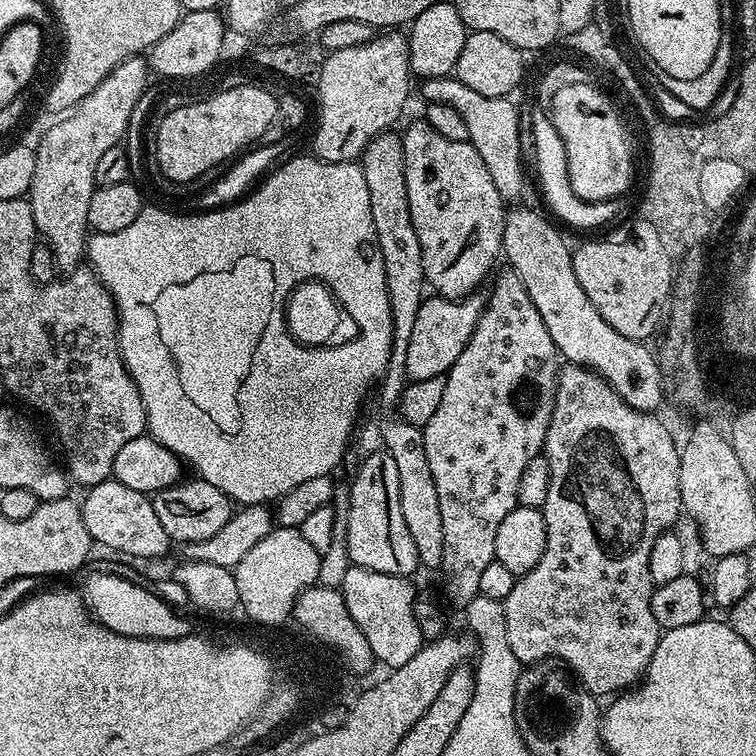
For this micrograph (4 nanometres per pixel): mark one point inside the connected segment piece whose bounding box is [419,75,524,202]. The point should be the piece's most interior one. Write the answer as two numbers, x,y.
493,129

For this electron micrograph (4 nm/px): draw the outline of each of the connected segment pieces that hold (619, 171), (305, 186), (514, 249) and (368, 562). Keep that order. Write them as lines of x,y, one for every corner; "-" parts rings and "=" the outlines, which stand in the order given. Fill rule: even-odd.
566,90
550,103
550,117
558,137
565,146
569,182
578,198
590,201
615,200
623,197
630,186
630,150
628,139
616,125
615,117
608,116
608,103
600,100
591,90
=
307,155
296,156
289,164
269,171
247,195
225,207
197,211
196,216
179,216
164,208
145,206
126,230
117,230
114,234
98,232
89,235
86,241
87,263
116,304
120,353
130,378
134,378
138,386
138,394
142,394
147,435
166,446
187,467
189,464
199,479
210,482
210,486
218,486
218,490
222,490
236,506
271,505
309,478
335,473
368,387
372,383
373,387
388,371
392,349
390,298
382,254
376,247
376,231
370,218
370,198
364,191
364,175
359,163
351,160
326,162
316,159
315,155
=
520,206
509,207
504,214
502,256
505,261
508,259
510,271
522,278
530,302
538,306
538,314
542,314
542,322
546,322
546,330
550,330
557,353
569,364
592,369
632,408
655,413
656,407
661,403
660,408
666,399
649,345
618,334
618,330
594,310
594,302
590,302
586,290
578,286
572,265
573,249
560,237
560,228
543,211
516,207
=
377,450
373,456
366,457
352,480
346,547
352,559
349,561
358,568
411,577
412,571
421,567
410,530
402,522
402,506
398,506
398,469
386,451

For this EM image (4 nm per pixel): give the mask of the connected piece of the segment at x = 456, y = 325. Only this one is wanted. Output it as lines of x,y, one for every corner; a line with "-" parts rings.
480,294
464,296
460,300
448,300
445,296
429,295
420,303
418,318
414,318
414,331
410,333
410,346
406,346
406,374
408,380
421,380
444,376
458,362
464,344
470,342
474,326
484,309
485,297

